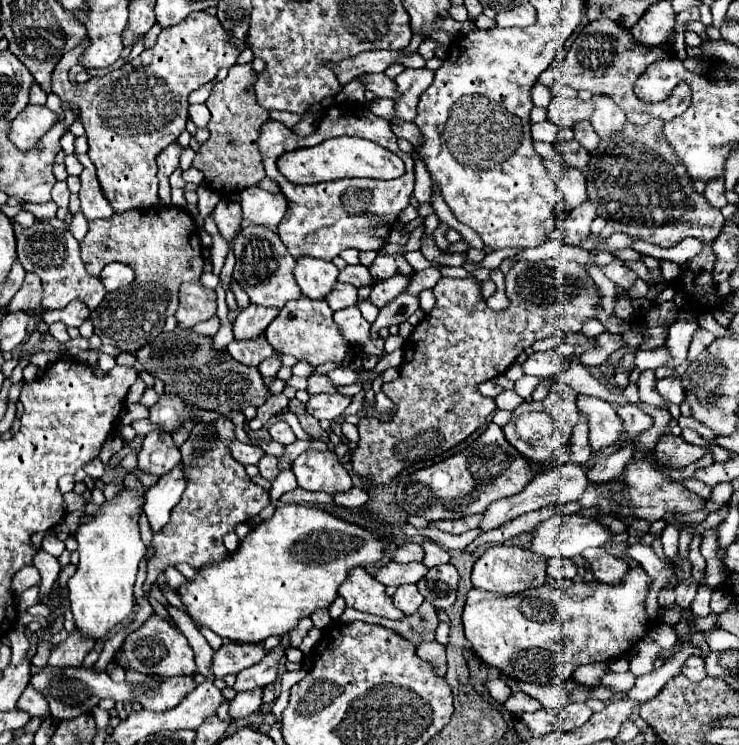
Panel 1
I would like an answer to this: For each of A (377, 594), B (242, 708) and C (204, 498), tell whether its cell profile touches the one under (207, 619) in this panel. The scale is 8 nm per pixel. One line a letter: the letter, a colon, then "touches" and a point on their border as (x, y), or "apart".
A: touches (347, 576)
B: apart
C: touches (213, 562)

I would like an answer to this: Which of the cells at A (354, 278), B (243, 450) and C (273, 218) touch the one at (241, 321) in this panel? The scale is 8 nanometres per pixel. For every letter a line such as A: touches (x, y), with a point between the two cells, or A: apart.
A: apart
B: apart
C: apart

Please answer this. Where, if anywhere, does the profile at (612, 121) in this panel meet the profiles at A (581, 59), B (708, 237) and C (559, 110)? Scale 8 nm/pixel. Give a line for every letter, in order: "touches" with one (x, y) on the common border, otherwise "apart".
A: touches (614, 102)
B: touches (614, 133)
C: touches (593, 110)

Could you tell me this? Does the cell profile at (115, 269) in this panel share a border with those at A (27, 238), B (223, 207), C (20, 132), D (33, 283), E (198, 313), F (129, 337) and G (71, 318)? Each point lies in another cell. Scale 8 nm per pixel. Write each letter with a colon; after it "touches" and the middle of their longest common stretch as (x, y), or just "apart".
A: touches (103, 284)
B: apart
C: apart
D: apart
E: apart
F: touches (123, 263)
G: apart

